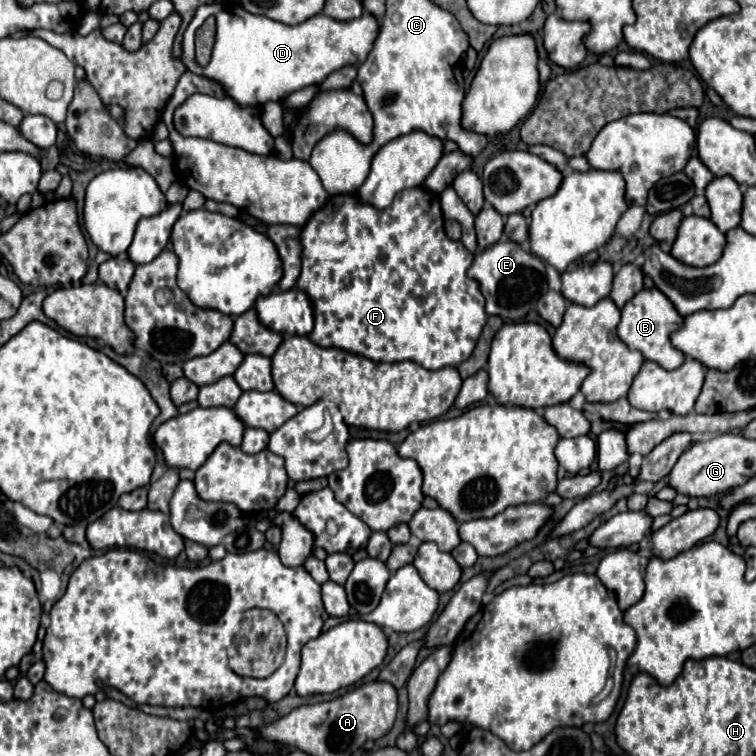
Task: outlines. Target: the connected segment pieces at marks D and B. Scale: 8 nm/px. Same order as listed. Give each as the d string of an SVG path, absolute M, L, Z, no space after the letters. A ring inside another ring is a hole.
M212 3L202 5L184 33L184 65L198 75L214 79L224 85L226 93L238 101L238 105L260 107L266 101L286 99L292 91L322 83L332 71L344 65L358 67L372 51L372 43L380 33L378 19L368 15L340 23L318 13L300 25L286 25L264 15L252 15L238 3ZM210 17L216 17L216 43L212 59L206 67L200 67L194 57L194 33Z
M652 287L652 289L642 289L640 293L636 293L622 307L622 319L620 319L620 325L618 325L618 337L630 349L640 351L646 359L656 361L664 369L676 369L676 367L680 367L680 363L684 363L686 355L682 351L678 351L676 347L672 347L670 335L674 331L678 331L682 325L684 325L684 317L676 311L676 307L672 307L672 301L660 289Z

